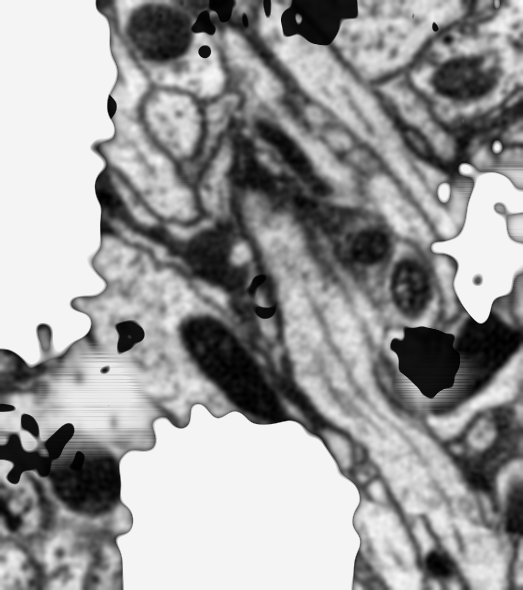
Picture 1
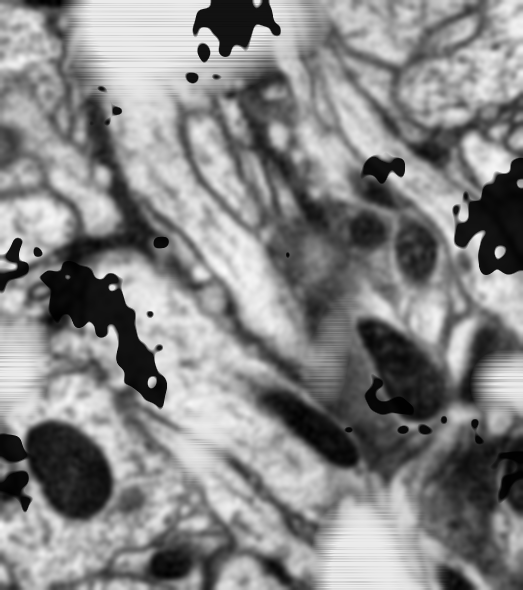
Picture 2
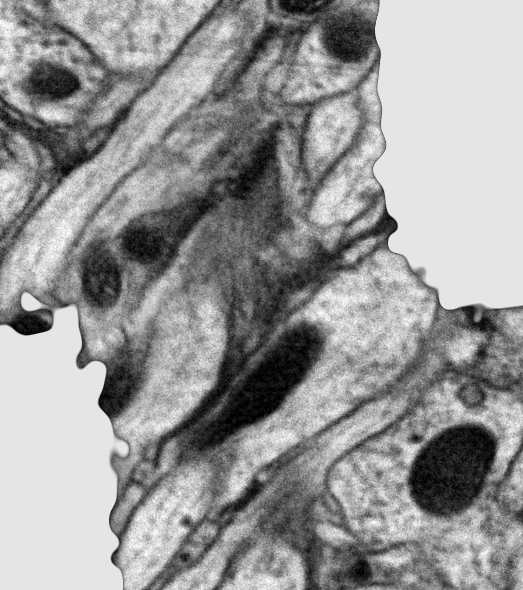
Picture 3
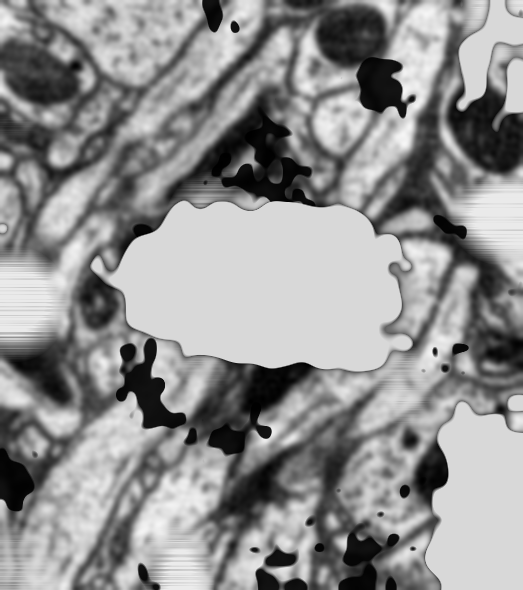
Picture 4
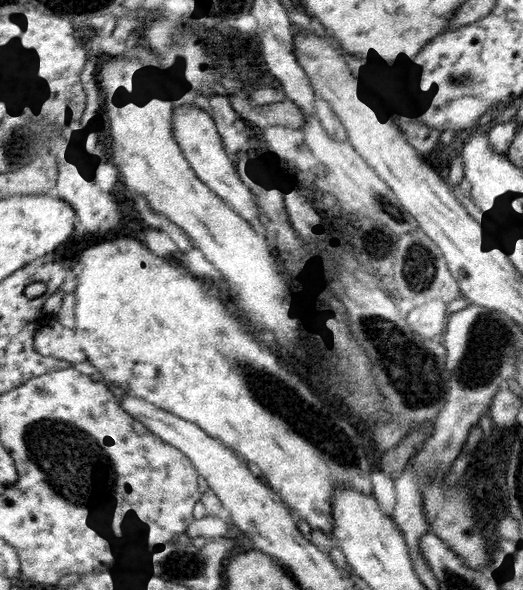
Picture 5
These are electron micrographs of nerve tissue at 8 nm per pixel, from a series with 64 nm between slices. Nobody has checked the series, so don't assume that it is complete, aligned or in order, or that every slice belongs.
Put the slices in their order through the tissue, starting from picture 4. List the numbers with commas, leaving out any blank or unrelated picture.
4, 1, 3, 5, 2

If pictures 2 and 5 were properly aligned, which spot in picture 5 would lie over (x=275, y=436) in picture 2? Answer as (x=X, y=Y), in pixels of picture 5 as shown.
(x=277, y=433)

